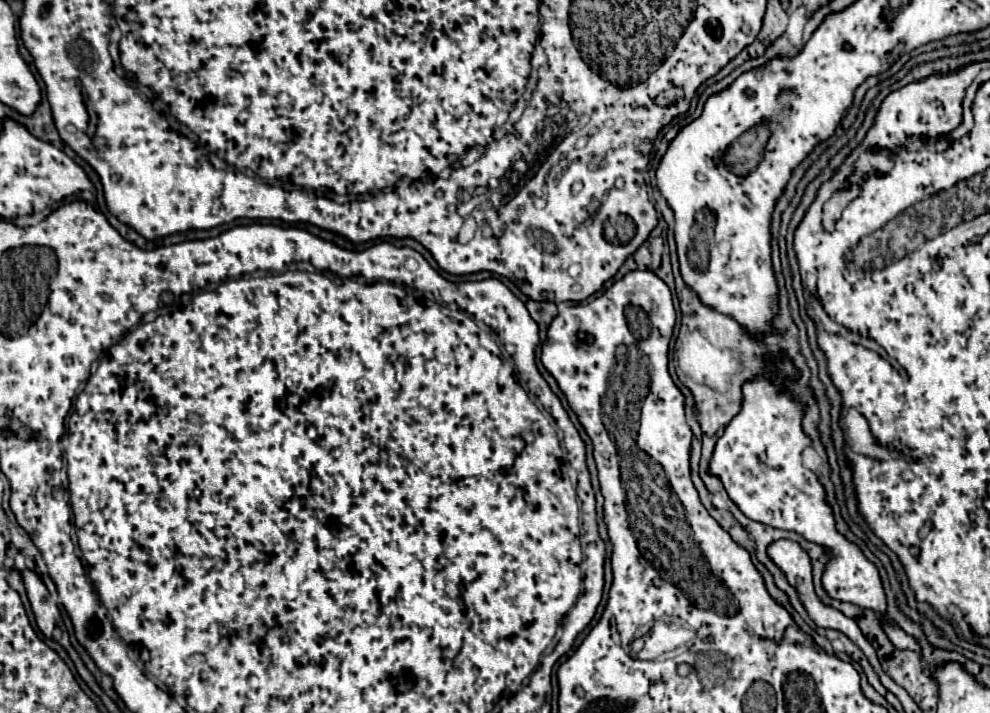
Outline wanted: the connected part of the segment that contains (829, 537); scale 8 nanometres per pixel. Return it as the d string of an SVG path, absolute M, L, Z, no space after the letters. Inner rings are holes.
M766 357L766 361L770 363L768 375L758 375L744 381L742 409L718 439L710 461L710 473L722 479L730 499L746 517L778 529L796 531L806 541L820 545L828 553L828 563L822 575L826 593L832 599L848 601L878 613L880 625L896 649L920 653L918 641L886 617L886 593L876 565L864 557L856 543L848 541L836 531L836 519L832 507L826 503L826 491L818 481L818 473L802 465L802 451L804 447L812 445L810 437L802 429L806 407L804 403L796 401L786 387L786 381L798 379L798 369L790 359L784 357Z

